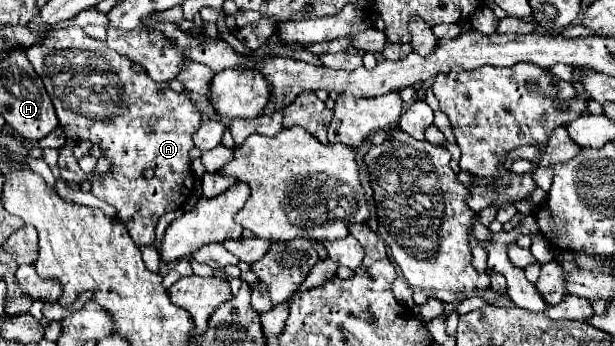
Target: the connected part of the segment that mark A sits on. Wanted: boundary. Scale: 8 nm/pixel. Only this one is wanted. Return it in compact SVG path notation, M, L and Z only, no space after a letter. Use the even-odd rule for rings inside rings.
M77 26L61 28L61 30L51 30L51 34L47 34L47 38L43 40L43 44L35 44L35 46L29 46L29 48L27 48L27 58L29 58L29 62L33 64L35 72L41 76L41 80L43 80L43 84L45 84L45 88L47 88L51 100L53 100L55 112L57 112L57 116L59 116L59 126L65 130L67 140L69 140L69 142L65 144L65 148L59 150L59 170L61 170L61 178L63 178L63 180L69 180L69 182L81 182L81 180L91 178L92 176L92 173L89 173L88 175L83 172L83 170L79 168L77 160L71 156L73 146L75 146L73 140L83 140L83 142L89 140L89 142L93 142L93 144L99 144L99 146L103 148L103 152L107 154L107 158L111 158L111 162L113 162L113 176L91 178L91 192L95 194L99 200L111 204L111 206L117 210L119 220L127 226L127 230L129 230L129 234L131 234L131 238L133 238L135 244L139 244L139 246L153 244L153 240L155 240L155 226L157 226L157 220L159 220L163 214L167 214L167 212L173 212L173 210L183 208L183 204L189 200L189 196L191 196L193 190L195 190L195 176L193 176L193 172L191 172L189 150L193 148L193 134L195 134L195 132L199 130L199 126L201 126L201 112L193 106L193 102L189 100L189 96L187 96L185 92L181 92L181 94L179 94L179 92L173 92L167 84L159 84L159 82L151 80L151 78L147 76L147 72L143 72L143 66L139 66L137 62L131 62L131 60L123 58L121 54L113 52L113 50L107 48L103 42L93 40L91 36L87 36L87 34L85 34L81 28L77 28ZM145 168L153 168L153 170L155 170L155 176L153 176L151 180L145 180L145 178L143 178L141 172L143 172Z

